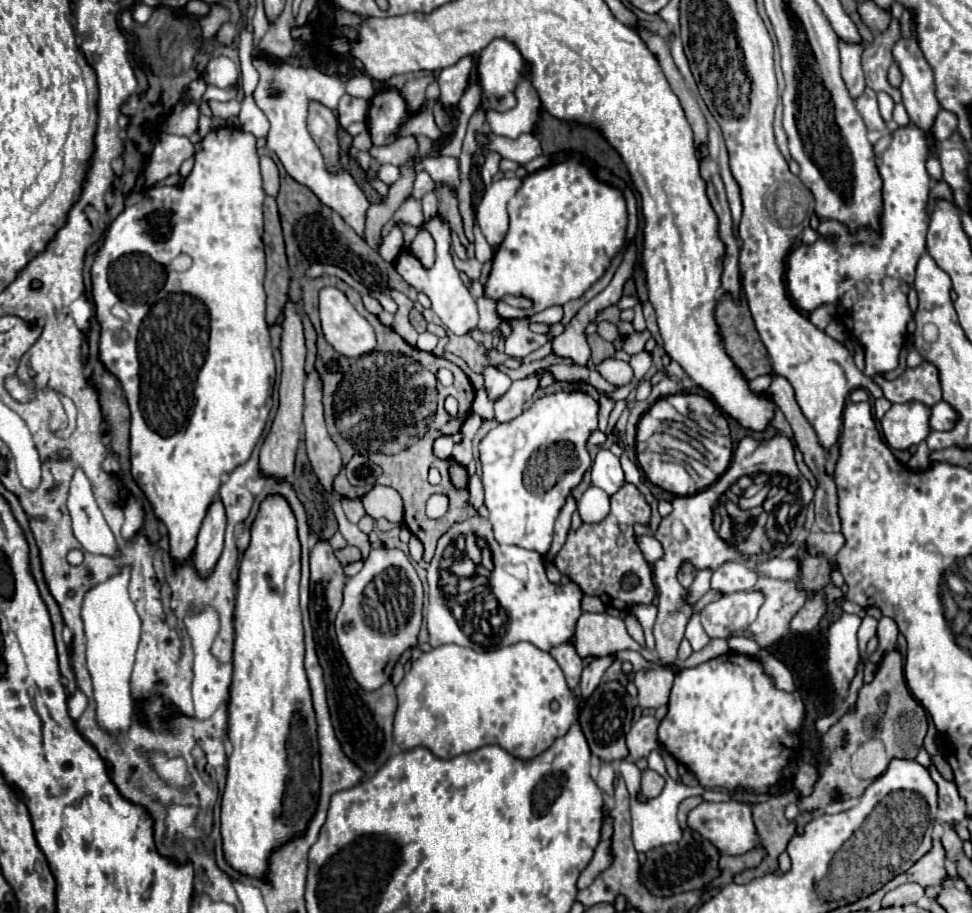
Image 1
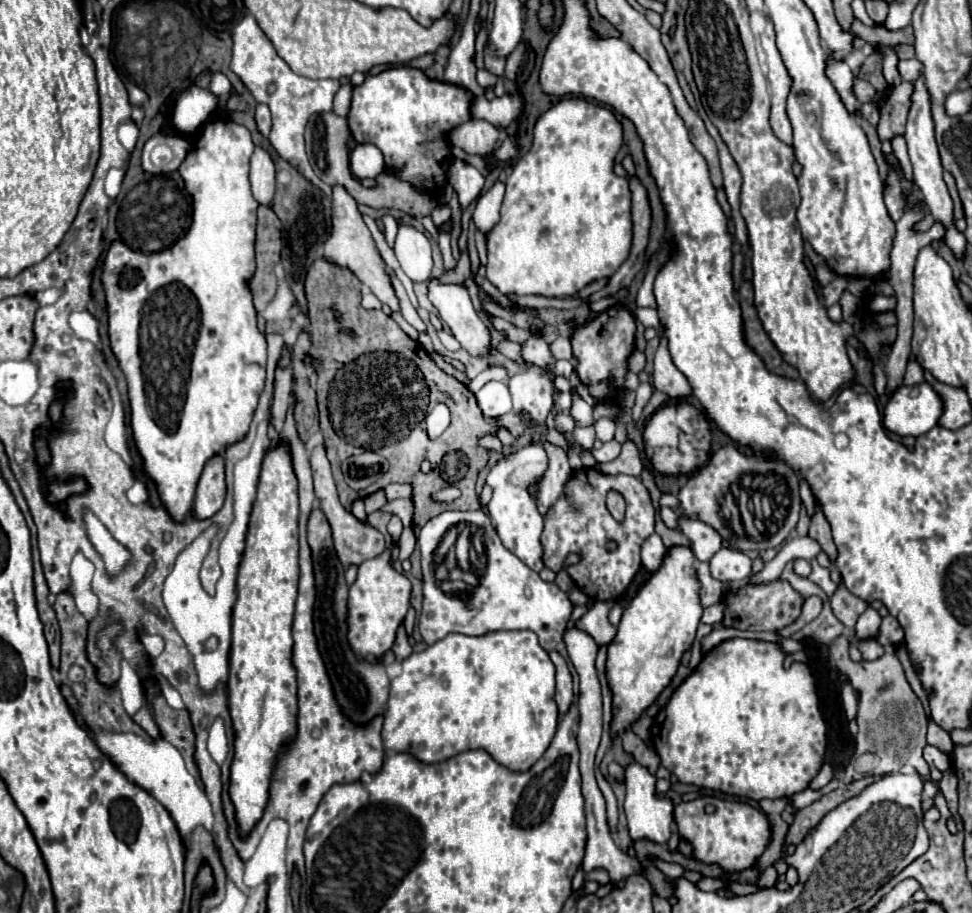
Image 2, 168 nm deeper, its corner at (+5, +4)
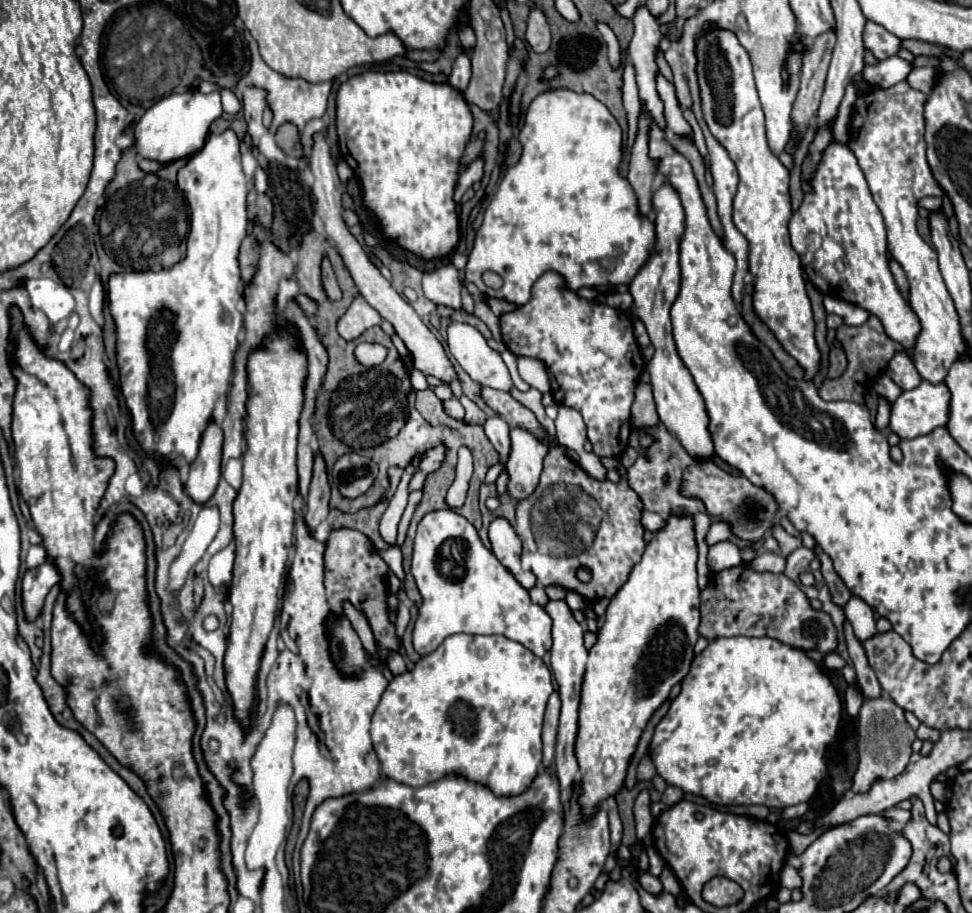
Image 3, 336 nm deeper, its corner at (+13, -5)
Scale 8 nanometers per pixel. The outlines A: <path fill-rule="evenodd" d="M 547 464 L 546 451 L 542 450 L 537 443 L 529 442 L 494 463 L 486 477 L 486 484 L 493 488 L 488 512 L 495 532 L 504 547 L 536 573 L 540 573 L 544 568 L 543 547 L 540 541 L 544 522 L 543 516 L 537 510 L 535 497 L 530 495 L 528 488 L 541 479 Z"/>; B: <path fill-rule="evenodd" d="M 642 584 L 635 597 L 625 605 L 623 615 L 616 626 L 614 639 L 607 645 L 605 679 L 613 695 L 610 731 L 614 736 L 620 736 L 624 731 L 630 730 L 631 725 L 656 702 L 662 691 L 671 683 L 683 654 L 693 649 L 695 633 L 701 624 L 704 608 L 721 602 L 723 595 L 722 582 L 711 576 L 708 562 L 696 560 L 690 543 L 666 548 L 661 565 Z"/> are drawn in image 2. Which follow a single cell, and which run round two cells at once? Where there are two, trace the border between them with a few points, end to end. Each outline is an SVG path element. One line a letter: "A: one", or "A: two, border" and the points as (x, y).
A: one
B: two, border (696, 560), (694, 567), (700, 585), (699, 601), (704, 607)

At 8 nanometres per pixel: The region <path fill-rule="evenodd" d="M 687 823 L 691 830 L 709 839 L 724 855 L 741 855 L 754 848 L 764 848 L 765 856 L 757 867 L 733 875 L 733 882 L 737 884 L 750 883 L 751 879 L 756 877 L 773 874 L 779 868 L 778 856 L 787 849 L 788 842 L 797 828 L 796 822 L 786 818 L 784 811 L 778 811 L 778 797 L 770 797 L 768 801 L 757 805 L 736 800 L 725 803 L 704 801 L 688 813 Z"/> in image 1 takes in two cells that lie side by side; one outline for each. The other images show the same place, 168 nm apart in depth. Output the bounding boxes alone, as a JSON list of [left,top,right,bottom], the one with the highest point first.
[[733,797,797,884],[687,800,759,855]]

